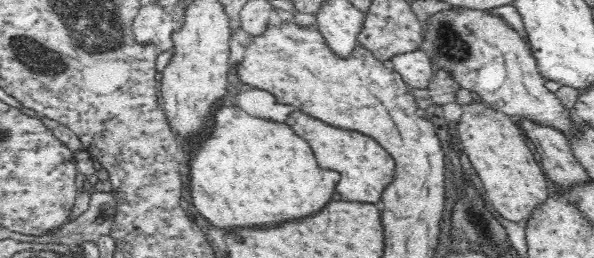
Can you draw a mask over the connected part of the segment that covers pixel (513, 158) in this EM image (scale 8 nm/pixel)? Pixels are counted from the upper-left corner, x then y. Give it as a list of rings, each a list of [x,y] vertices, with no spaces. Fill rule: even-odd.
[[[471,102],[463,108],[461,119],[456,124],[456,135],[462,143],[461,149],[469,156],[473,169],[482,181],[487,199],[504,219],[527,223],[535,207],[551,195],[546,189],[546,175],[536,163],[512,117],[495,111],[484,102]]]

